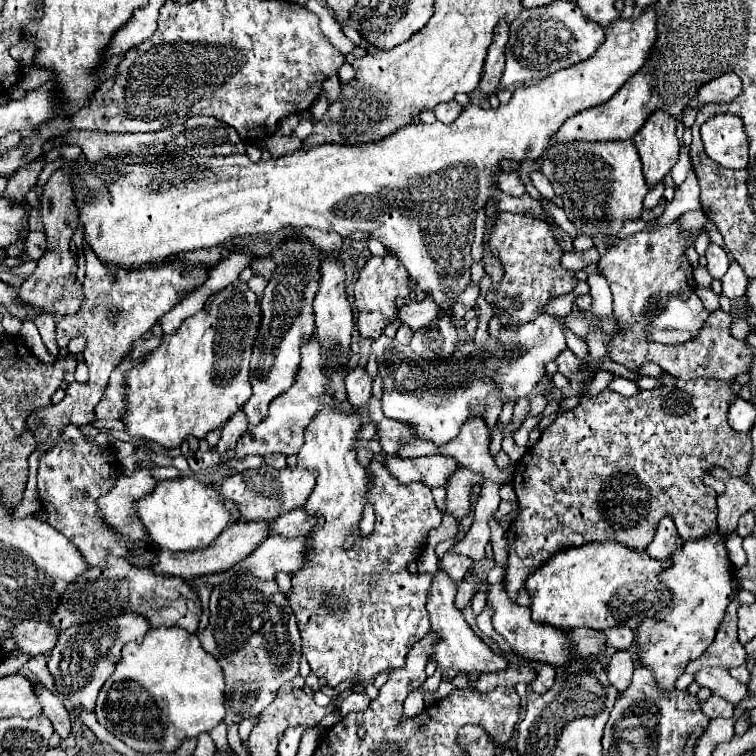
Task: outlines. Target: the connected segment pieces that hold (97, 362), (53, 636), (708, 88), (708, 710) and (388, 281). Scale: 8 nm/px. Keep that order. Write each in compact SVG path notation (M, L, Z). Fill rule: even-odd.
M89 251L83 255L85 255L85 283L83 283L85 303L77 315L67 315L57 323L57 345L59 348L66 348L69 341L77 335L83 335L87 339L83 359L89 365L89 383L83 385L83 383L71 381L67 385L65 399L59 405L53 405L51 409L47 409L47 411L53 411L49 413L53 419L57 419L57 415L61 417L65 415L67 421L45 421L45 425L32 429L30 417L27 419L27 429L37 439L35 451L41 451L41 453L51 451L51 447L59 441L63 427L67 425L83 427L95 421L95 405L103 397L109 375L115 369L115 365L123 361L123 355L131 351L133 341L141 339L145 331L149 331L167 311L171 311L171 307L183 299L183 291L191 291L193 287L199 287L201 283L205 283L209 273L209 269L195 267L191 273L183 275L179 261L171 261L143 271L119 271L105 277L105 267L101 267L99 259L95 259L95 253ZM113 311L119 311L119 319L115 325L109 323L109 315ZM143 317L149 317L147 325L143 323Z
M29 619L29 621L19 623L13 629L11 637L17 643L17 649L31 653L31 655L41 655L41 653L45 655L55 647L59 633L61 631L57 627L51 627L49 621Z
M727 73L721 75L719 79L713 79L709 83L705 83L699 89L699 103L729 103L731 99L735 99L741 91L741 79L735 73Z
M711 695L703 705L701 705L701 711L707 715L707 717L723 717L723 719L731 719L733 717L733 713L735 713L735 707L729 703L729 701L725 701L725 699L721 699L721 697L717 697L717 695Z
M385 255L385 257L369 257L367 263L363 265L359 279L355 283L355 307L357 307L357 329L361 337L367 339L377 339L381 337L383 329L393 323L397 319L397 305L395 299L397 297L407 297L409 295L409 287L407 287L409 275L407 269L403 267L403 263L399 263L399 259L395 259L393 255Z

